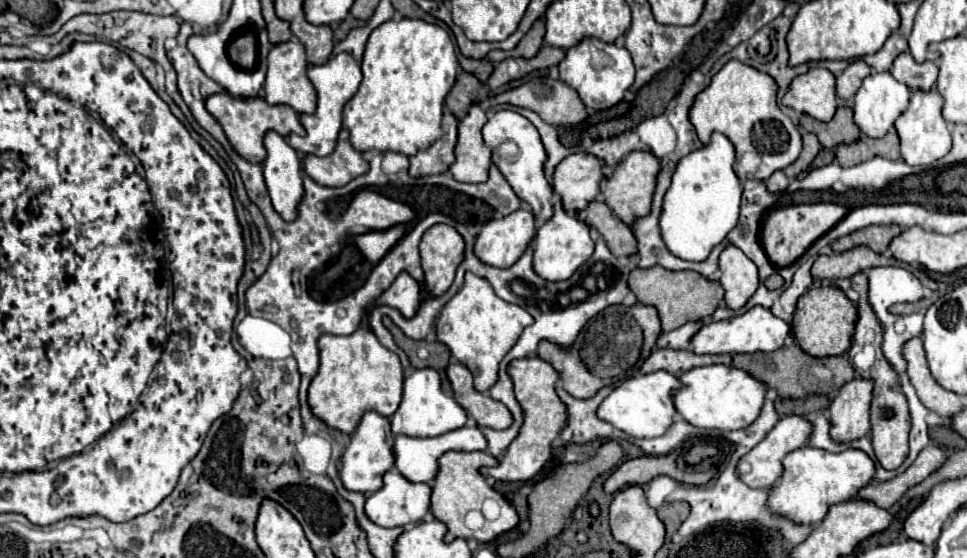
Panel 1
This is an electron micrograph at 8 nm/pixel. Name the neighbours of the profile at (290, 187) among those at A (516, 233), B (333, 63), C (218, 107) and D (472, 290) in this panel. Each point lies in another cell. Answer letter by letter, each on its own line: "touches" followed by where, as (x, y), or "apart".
A: apart
B: touches (293, 147)
C: touches (263, 141)
D: apart

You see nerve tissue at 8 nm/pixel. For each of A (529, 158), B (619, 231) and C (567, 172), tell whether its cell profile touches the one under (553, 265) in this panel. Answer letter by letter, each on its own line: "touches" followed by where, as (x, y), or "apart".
A: touches (552, 210)
B: touches (583, 221)
C: touches (562, 205)

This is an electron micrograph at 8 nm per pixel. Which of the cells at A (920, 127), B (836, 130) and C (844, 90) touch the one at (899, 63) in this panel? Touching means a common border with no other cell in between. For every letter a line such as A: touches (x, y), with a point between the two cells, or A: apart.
A: touches (923, 90)
B: apart
C: apart

